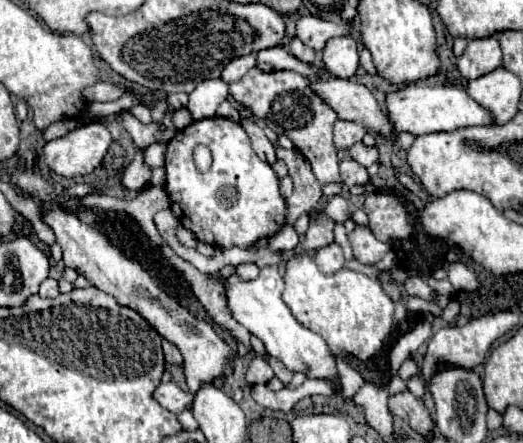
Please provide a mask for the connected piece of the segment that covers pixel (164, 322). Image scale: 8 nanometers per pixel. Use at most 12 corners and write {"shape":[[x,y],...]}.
{"shape":[[43,208],[67,268],[183,354],[189,394],[233,372],[231,346],[141,262]]}

